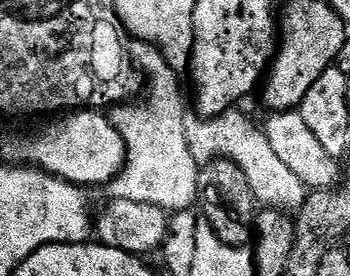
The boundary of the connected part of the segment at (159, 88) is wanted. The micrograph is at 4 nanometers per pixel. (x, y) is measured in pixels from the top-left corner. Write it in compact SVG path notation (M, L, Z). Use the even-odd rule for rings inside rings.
M133 38L125 44L127 55L132 64L136 65L139 72L146 78L146 99L142 104L138 101L113 106L107 112L108 122L114 127L125 146L124 166L115 180L108 183L107 195L111 200L125 199L134 203L150 203L158 206L165 212L182 211L176 214L168 223L167 246L178 255L189 254L195 248L195 233L198 215L195 212L184 211L199 200L200 166L192 157L192 152L186 141L185 120L188 110L184 103L180 87L181 76L174 71L156 45L148 44L144 40Z

